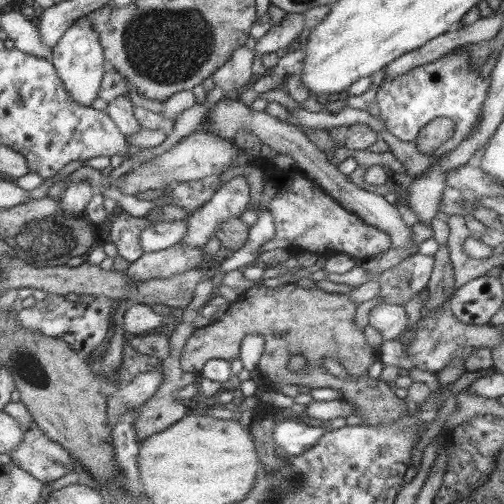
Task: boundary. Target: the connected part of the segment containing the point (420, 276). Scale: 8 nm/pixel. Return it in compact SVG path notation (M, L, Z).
M418 252L409 255L399 264L384 270L376 279L379 289L375 298L386 305L403 307L428 283L433 268L433 257Z

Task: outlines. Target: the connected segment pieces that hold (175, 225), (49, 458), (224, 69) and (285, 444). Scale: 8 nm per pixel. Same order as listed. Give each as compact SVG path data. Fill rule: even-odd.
M157 220L147 226L139 234L141 250L157 252L178 244L187 231L187 220L173 220L173 222Z
M9 401L2 408L5 414L8 414L17 420L17 424L21 426L21 430L25 433L22 435L22 440L7 454L11 457L10 463L17 466L21 470L27 472L39 480L39 482L50 483L52 480L57 480L61 476L65 476L68 472L74 471L74 462L70 459L70 455L59 444L52 442L46 438L41 432L41 429L33 422L32 415L29 414L28 408L19 401Z
M247 47L236 48L231 57L211 76L213 86L221 88L224 98L236 98L246 87L251 85L251 64L254 51Z
M287 416L273 427L272 440L282 452L289 456L298 456L316 444L325 430L320 426L309 426L296 422L293 417Z

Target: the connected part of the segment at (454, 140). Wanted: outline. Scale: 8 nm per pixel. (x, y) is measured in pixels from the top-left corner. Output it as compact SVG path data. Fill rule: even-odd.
M453 49L429 64L407 70L405 74L383 78L375 92L379 120L383 121L387 132L405 142L415 140L419 130L435 118L452 120L455 124L453 135L430 155L448 153L457 143L465 140L475 127L482 103L487 97L489 81L490 75L483 77L479 74L479 67L469 66L469 54L465 50Z

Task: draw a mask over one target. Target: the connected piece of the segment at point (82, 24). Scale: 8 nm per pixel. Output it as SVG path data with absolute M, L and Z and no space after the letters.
M85 16L77 18L51 47L51 64L63 82L63 88L67 96L78 106L91 107L97 97L101 76L106 68L102 48L98 36L93 32L91 24L85 20Z

